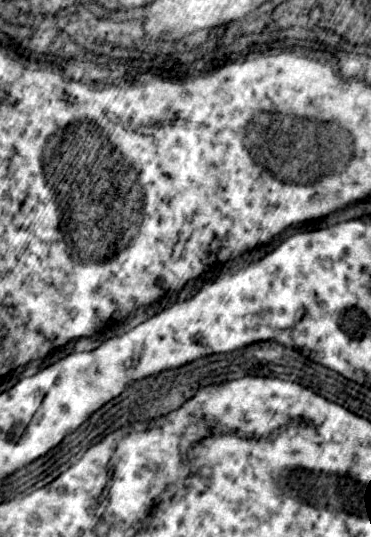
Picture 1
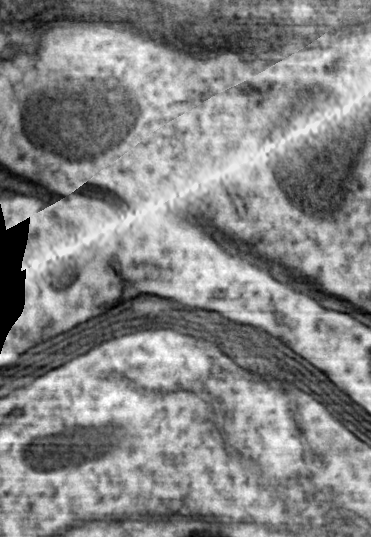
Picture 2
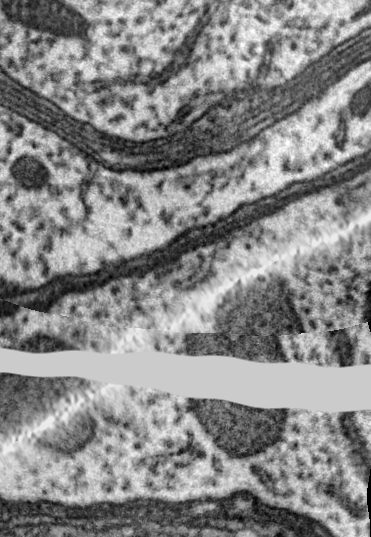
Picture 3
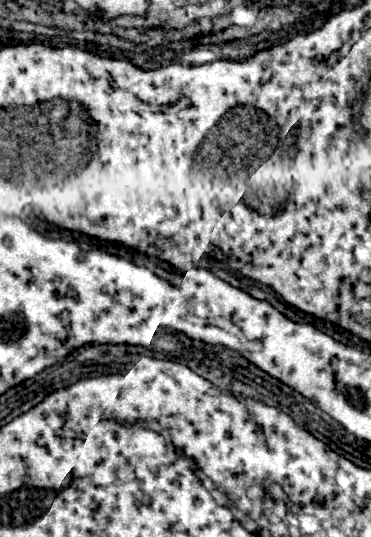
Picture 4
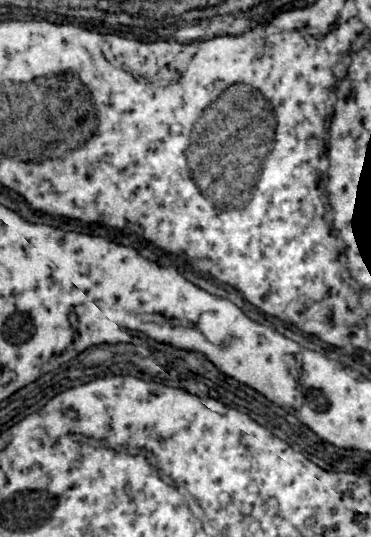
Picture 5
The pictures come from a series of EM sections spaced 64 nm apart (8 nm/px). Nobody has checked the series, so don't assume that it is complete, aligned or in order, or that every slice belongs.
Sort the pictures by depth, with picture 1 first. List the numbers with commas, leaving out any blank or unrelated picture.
1, 2, 3, 4, 5

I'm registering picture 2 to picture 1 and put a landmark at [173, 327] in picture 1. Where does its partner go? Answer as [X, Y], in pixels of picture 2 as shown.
[242, 283]

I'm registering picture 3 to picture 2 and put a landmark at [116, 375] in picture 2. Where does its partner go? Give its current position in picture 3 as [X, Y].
[89, 90]

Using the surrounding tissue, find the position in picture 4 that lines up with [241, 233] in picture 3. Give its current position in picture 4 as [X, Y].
[237, 267]

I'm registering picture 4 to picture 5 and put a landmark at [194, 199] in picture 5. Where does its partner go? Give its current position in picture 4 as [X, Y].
[213, 213]

